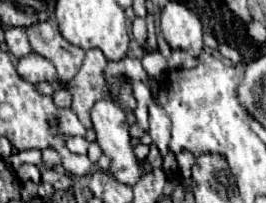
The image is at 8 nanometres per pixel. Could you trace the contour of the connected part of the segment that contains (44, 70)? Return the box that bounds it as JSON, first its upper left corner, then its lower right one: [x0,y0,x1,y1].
[17,53,57,83]

